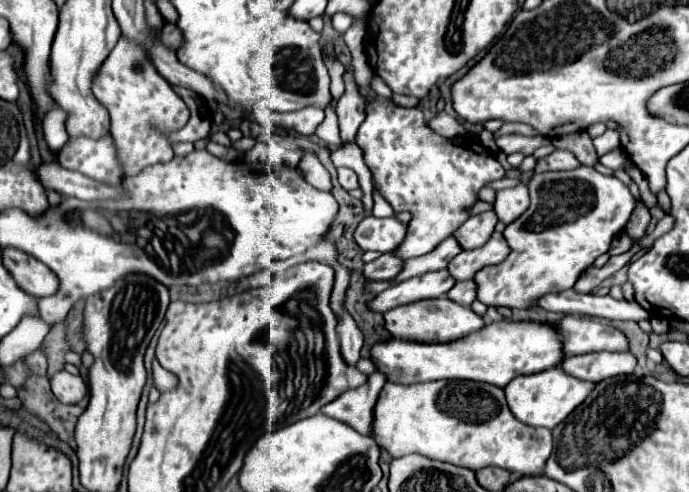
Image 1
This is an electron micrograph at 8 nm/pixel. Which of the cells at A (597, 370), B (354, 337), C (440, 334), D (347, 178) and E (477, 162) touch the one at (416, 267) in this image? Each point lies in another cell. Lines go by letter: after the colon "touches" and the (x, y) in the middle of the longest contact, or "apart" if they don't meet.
A: apart
B: apart
C: apart
D: apart
E: touches (429, 251)

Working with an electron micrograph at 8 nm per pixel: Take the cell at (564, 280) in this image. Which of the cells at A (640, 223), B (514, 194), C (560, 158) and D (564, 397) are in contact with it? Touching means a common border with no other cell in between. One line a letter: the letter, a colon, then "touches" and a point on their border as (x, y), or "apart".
A: touches (630, 217)
B: touches (527, 206)
C: touches (557, 170)
D: apart

